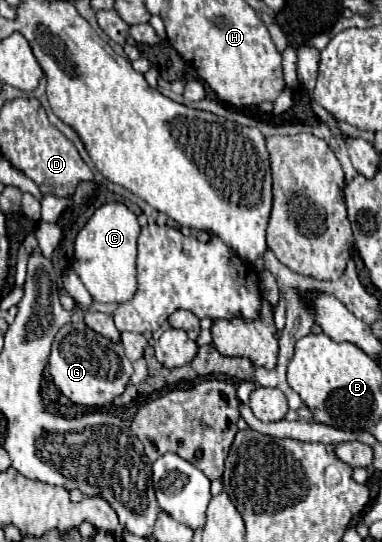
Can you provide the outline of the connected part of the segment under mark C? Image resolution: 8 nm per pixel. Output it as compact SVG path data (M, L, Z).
M122 202L100 206L86 226L78 232L74 244L72 268L80 276L86 290L98 302L124 302L136 292L136 240L140 224L136 214Z

